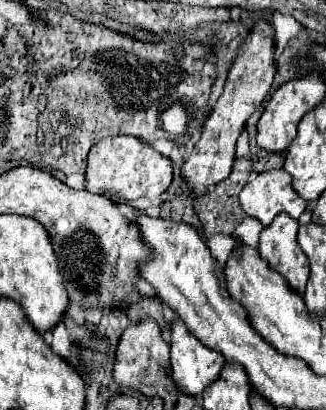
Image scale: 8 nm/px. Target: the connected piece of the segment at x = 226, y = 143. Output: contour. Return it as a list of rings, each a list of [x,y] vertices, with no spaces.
[[[258,21],[254,25],[250,37],[242,43],[242,47],[238,51],[238,57],[236,57],[236,61],[228,73],[226,85],[224,85],[224,93],[220,95],[218,103],[214,105],[212,113],[208,115],[208,119],[202,127],[200,141],[194,145],[192,153],[188,155],[188,159],[182,165],[182,179],[186,183],[190,183],[192,195],[200,197],[200,195],[208,193],[210,187],[218,185],[220,181],[224,181],[230,175],[234,153],[236,153],[236,141],[246,127],[246,121],[260,109],[262,101],[266,99],[266,95],[272,87],[272,77],[276,71],[276,67],[272,63],[272,55],[274,55],[274,27],[266,21]]]

